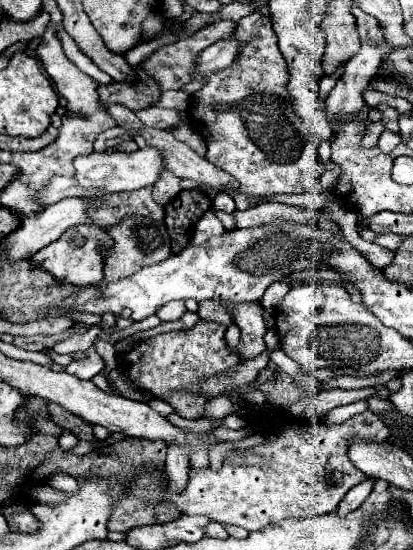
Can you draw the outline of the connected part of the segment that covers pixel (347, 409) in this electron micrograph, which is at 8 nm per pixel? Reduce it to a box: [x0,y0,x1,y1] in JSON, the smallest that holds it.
[323,402,367,424]

